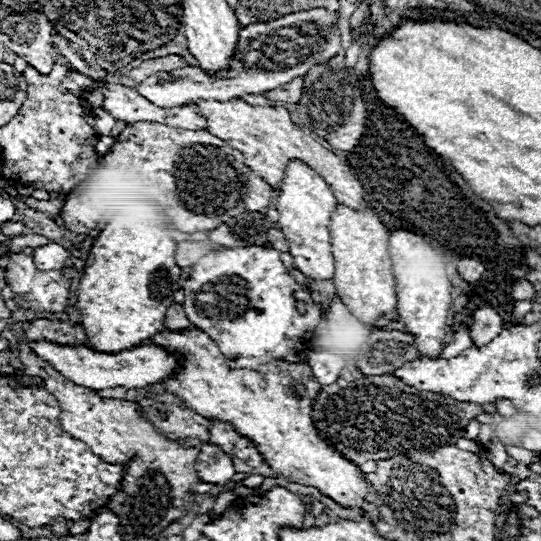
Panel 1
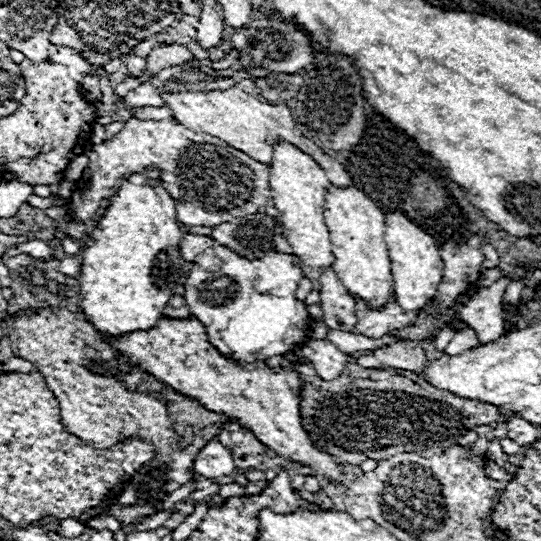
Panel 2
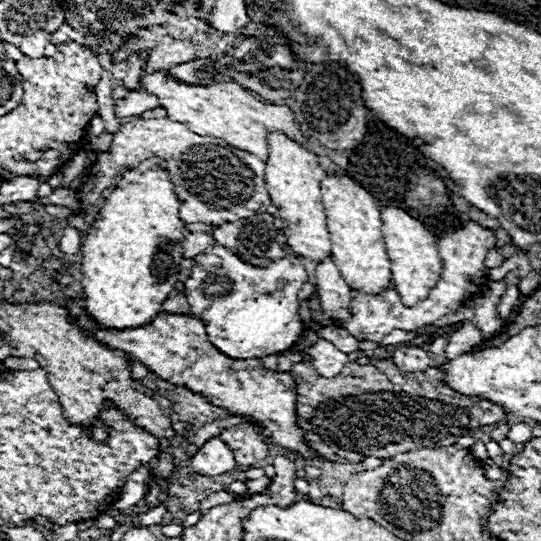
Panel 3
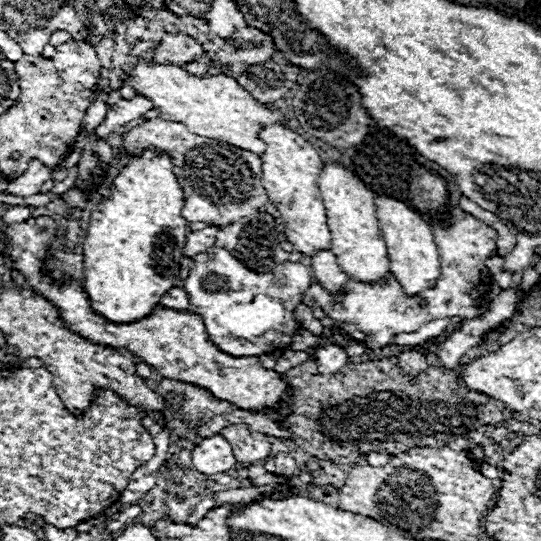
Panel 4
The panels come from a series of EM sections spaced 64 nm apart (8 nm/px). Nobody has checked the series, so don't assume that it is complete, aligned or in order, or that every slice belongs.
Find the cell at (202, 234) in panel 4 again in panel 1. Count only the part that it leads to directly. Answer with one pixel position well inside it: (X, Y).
(188, 253)

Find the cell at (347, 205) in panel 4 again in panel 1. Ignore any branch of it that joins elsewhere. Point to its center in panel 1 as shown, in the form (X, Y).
(365, 281)

